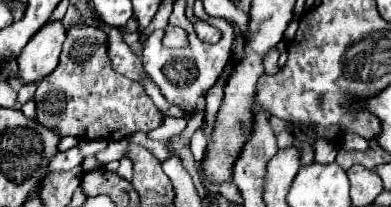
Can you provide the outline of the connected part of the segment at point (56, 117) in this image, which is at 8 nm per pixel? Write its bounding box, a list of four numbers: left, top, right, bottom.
[35,24,163,140]

